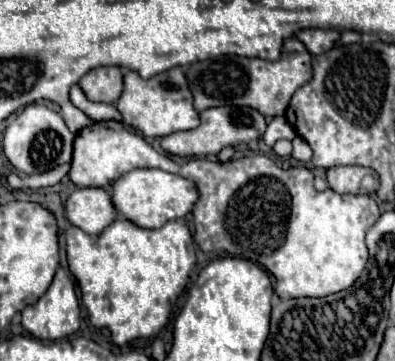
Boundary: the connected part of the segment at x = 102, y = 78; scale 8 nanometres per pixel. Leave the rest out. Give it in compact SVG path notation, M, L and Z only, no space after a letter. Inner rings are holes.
M118 66L94 68L78 82L88 100L112 104L122 96L122 70Z

